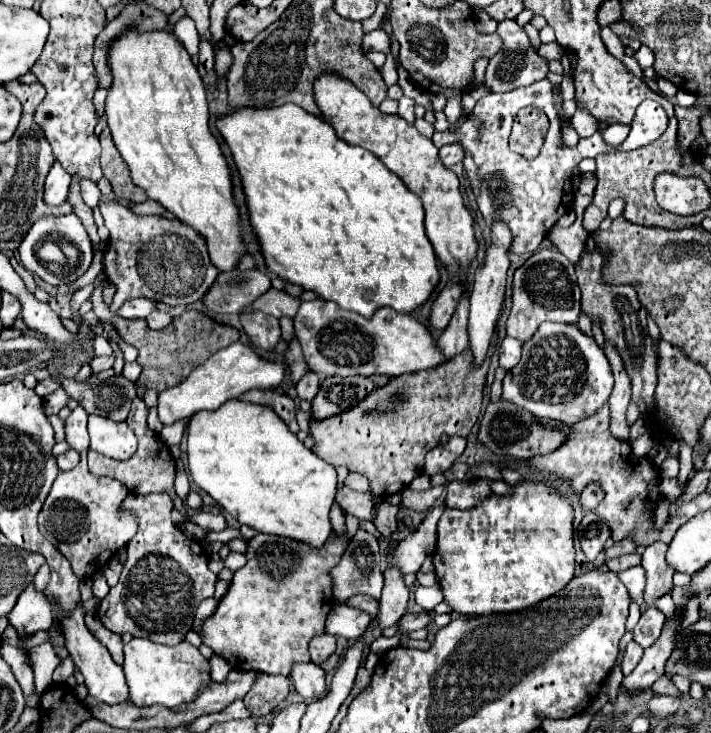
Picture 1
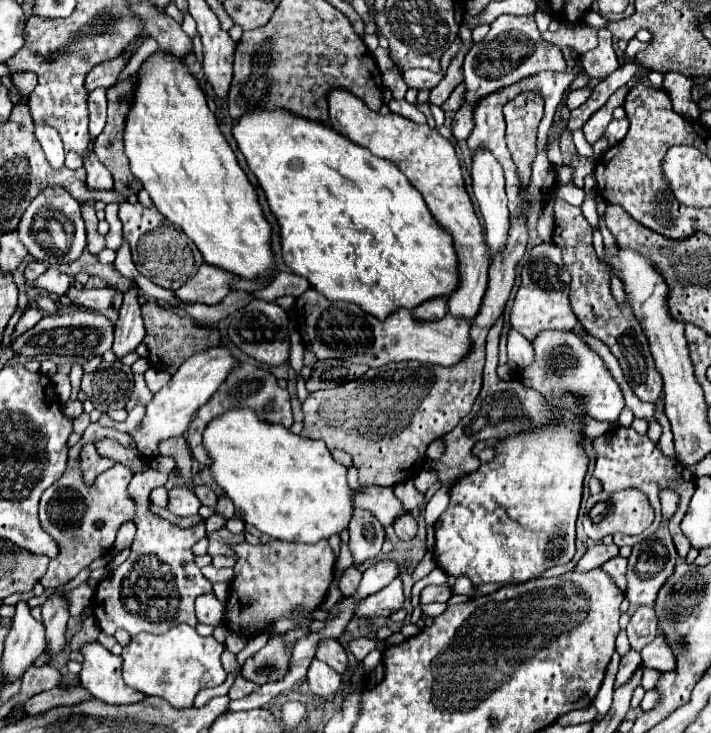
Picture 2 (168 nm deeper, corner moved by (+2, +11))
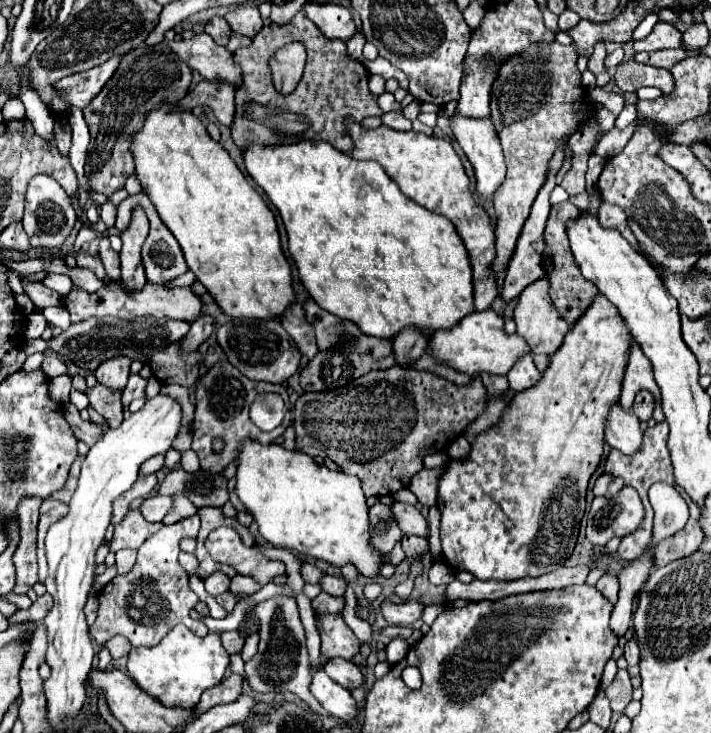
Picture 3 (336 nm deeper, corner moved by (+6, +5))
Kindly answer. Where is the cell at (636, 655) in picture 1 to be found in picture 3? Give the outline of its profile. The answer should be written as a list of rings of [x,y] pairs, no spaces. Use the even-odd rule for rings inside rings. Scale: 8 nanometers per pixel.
[[[619,669],[613,683],[605,689],[605,695],[611,701],[611,709],[623,711],[627,707],[627,703],[631,701],[631,691],[633,691],[633,687],[631,687],[631,679],[629,679],[627,669]]]

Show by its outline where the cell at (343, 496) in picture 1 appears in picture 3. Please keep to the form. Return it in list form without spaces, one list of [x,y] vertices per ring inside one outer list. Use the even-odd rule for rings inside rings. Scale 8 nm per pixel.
[[[399,501],[393,503],[391,505],[391,517],[395,517],[395,523],[399,523],[399,529],[407,535],[421,535],[421,537],[429,535],[427,521],[413,505],[399,503]]]

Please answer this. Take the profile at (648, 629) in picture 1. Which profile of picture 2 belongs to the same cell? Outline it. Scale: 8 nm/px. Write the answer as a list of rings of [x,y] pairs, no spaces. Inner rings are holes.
[[[639,607],[629,625],[627,625],[627,637],[635,651],[641,651],[645,645],[649,645],[657,635],[657,617],[653,607]]]

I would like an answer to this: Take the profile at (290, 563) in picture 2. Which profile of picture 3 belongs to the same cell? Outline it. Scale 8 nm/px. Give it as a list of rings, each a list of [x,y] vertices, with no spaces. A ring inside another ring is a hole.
[[[219,527],[215,529],[207,539],[207,551],[209,555],[219,561],[235,567],[239,575],[253,577],[261,587],[271,583],[275,577],[285,575],[285,563],[277,559],[267,559],[261,555],[255,547],[247,549],[239,535],[231,527]],[[209,539],[215,539],[213,545]]]

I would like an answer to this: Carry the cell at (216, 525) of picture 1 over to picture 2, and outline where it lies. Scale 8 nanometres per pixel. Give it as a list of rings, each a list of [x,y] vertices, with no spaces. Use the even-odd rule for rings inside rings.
[[[173,487],[169,489],[169,503],[167,503],[167,509],[173,513],[173,515],[179,515],[179,517],[189,517],[189,515],[195,515],[199,511],[201,503],[199,499],[195,497],[195,493],[187,487]]]

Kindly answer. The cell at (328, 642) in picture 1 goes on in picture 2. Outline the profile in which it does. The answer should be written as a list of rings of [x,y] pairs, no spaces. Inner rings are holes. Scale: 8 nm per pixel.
[[[323,641],[323,645],[319,645],[315,657],[319,661],[325,661],[337,673],[345,673],[347,671],[349,659],[347,659],[347,653],[345,653],[345,649],[343,649],[343,645],[339,641]]]

